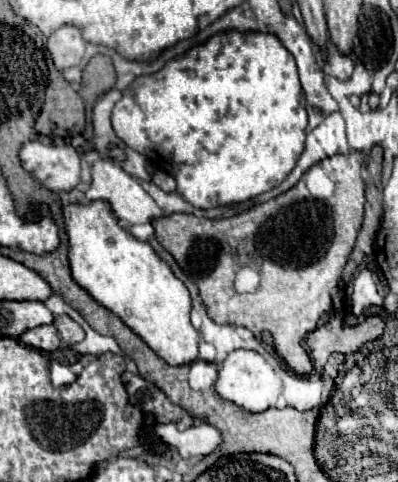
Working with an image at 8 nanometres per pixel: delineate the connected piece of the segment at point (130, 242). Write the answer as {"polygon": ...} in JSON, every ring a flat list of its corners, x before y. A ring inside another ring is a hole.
{"polygon":[[102,202,64,206,68,260,72,278,102,306,118,314,150,350,170,366,186,366,198,358,200,332,190,324,190,292,172,274,148,242,140,242,114,222]]}

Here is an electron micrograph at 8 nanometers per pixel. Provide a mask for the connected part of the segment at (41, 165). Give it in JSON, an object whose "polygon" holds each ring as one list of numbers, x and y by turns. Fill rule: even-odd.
{"polygon":[[24,142,20,148,20,160,44,188,50,192,70,192,78,186,80,156,78,152,64,146,46,146,40,142]]}

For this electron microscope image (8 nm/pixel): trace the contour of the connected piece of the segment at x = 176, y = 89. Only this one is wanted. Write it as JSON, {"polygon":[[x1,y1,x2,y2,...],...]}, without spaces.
{"polygon":[[228,30,226,34,218,34,218,36,210,38,206,44,192,48,186,56,180,56,180,58,168,62,166,68,162,68,160,72,156,72,152,76,136,78,124,90,122,100,114,106,114,112,112,112,112,126,114,126,116,136,122,142,126,142,126,146,144,154,158,170,172,174,178,184,178,194,188,204,202,208,202,210,228,206,232,202,246,202,246,200,256,198,262,192,268,192,274,186,278,186,278,182,282,182,282,178,286,178,286,174,290,174,290,170,294,168,298,154,302,154,302,142,306,138,306,124,308,124,306,100,304,100,302,88,300,88,298,70,296,70,294,58,290,58,290,52,272,34,234,34,234,30]]}

